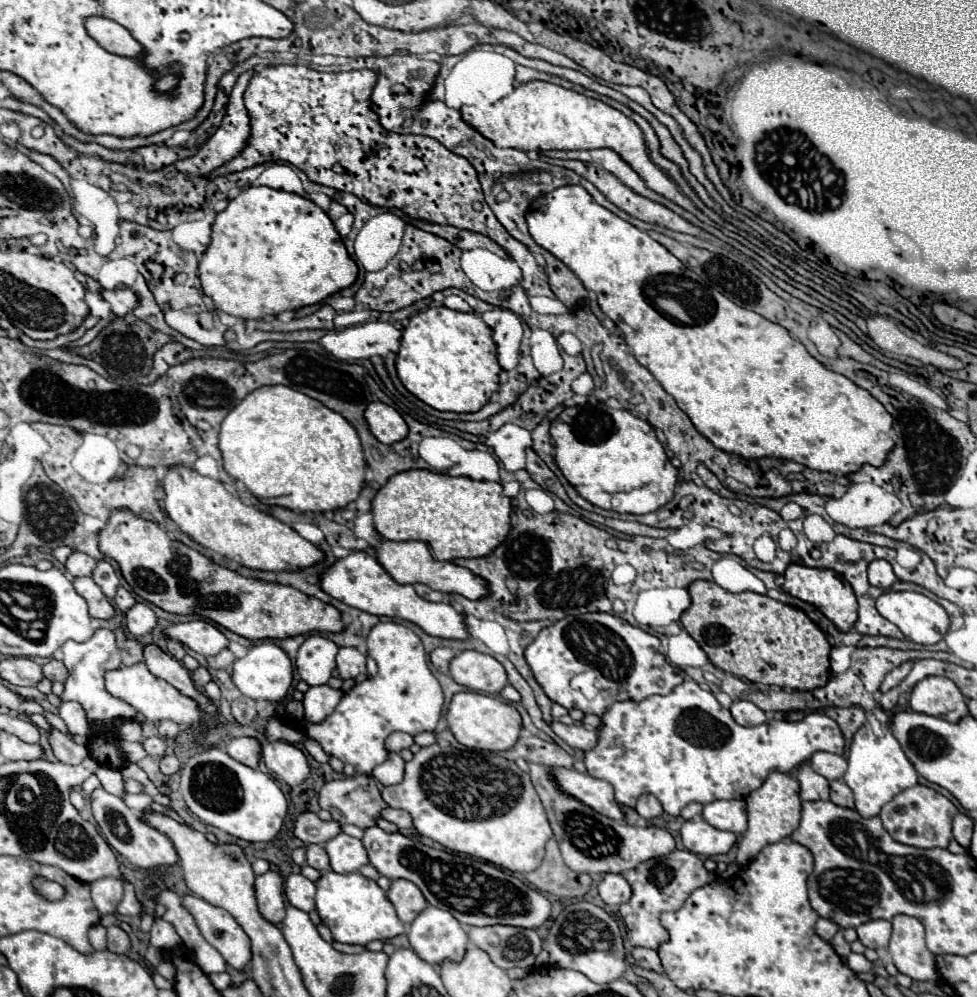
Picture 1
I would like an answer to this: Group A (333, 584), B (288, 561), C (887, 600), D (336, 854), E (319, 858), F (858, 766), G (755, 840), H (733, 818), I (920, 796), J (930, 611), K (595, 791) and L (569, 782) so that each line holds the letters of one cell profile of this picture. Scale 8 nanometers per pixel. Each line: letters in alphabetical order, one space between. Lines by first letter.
A
B
C J
D
E
F
G
H
I
K L

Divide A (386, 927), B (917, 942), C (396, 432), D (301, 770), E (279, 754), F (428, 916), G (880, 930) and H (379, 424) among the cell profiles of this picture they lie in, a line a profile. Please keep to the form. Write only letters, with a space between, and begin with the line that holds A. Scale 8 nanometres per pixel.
A
B
C H
D E
F
G

